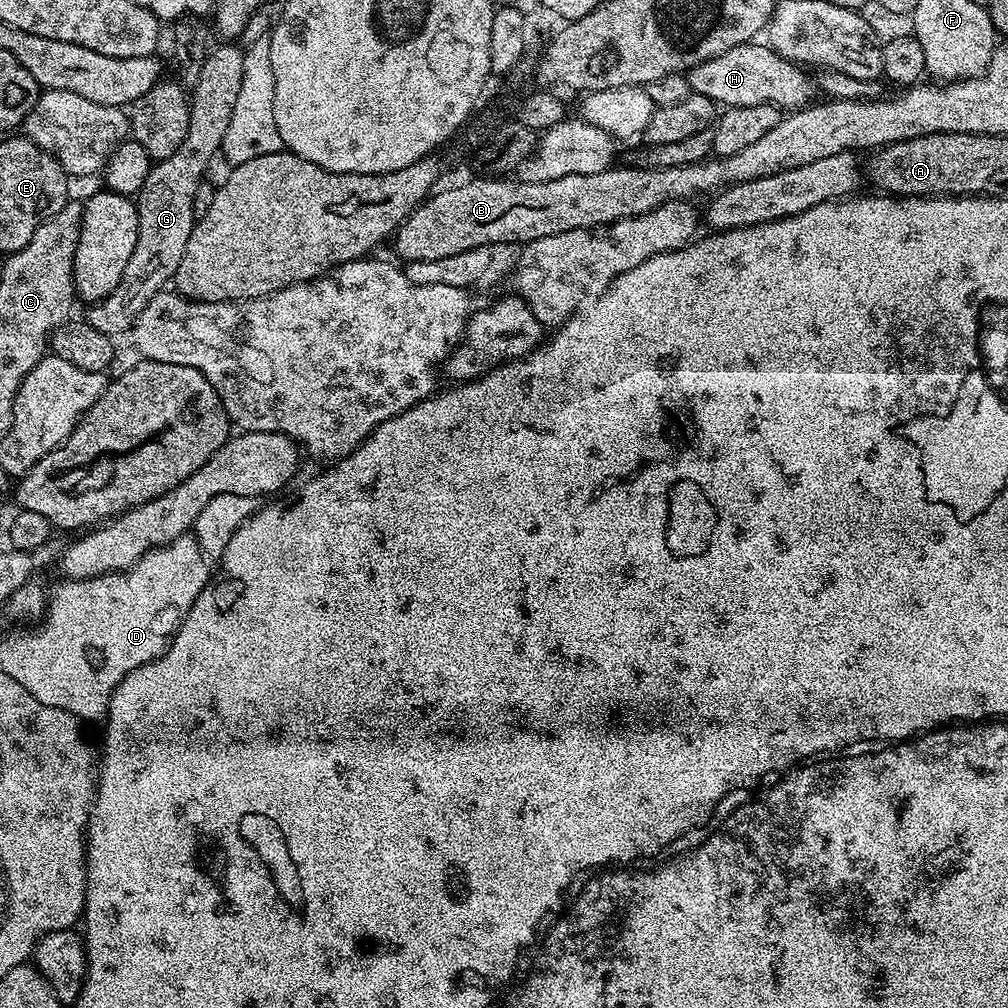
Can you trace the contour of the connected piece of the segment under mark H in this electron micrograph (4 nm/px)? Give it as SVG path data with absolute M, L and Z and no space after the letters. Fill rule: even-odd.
M749 42L739 44L722 54L718 54L709 60L698 62L688 72L688 87L698 96L710 98L717 105L730 108L741 108L742 106L756 106L758 104L772 104L781 110L795 110L813 103L814 80L803 72L797 61L781 54L777 49L769 48L764 42Z

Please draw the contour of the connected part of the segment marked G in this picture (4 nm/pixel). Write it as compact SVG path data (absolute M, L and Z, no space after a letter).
M232 42L217 43L209 52L206 62L202 62L202 74L198 74L198 82L190 90L188 106L190 122L186 130L186 138L182 146L174 150L174 154L153 163L142 190L135 197L138 210L138 242L134 246L134 254L130 254L130 262L126 262L126 270L118 287L104 300L95 301L89 307L92 309L86 313L88 324L94 326L94 330L102 330L102 334L119 338L123 332L124 335L131 333L132 326L136 323L136 315L146 310L150 298L154 298L169 287L178 270L178 262L182 262L182 254L186 254L186 242L190 242L192 227L197 221L194 214L194 194L198 194L202 181L207 177L204 175L207 174L212 159L218 156L224 147L226 130L230 126L230 114L234 114L234 102L238 102L238 90L242 90L245 49L236 47L240 46Z

